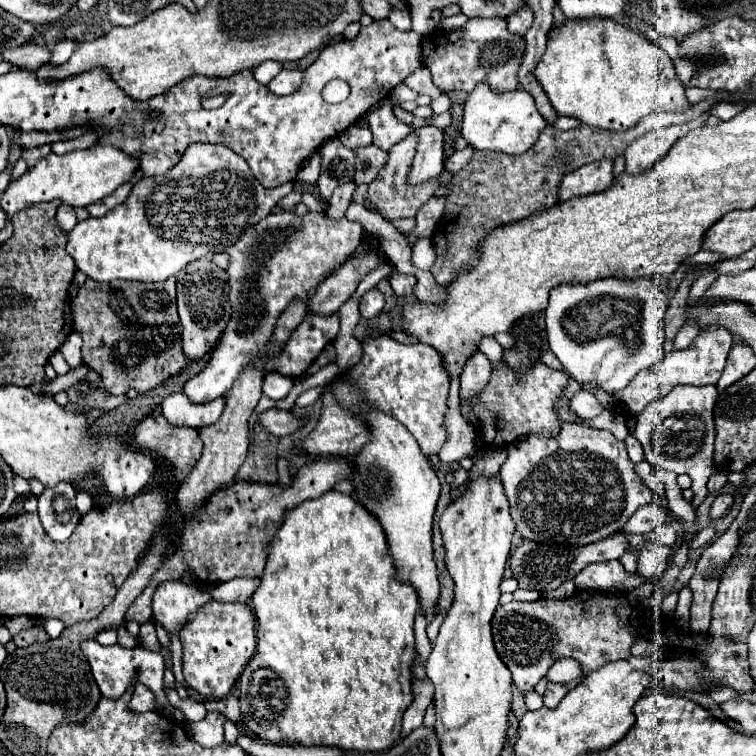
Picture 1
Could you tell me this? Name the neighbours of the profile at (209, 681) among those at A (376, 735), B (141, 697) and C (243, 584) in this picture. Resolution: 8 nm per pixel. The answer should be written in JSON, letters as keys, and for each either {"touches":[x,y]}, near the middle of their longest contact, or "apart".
{"A":{"touches":[255,645]},"B":"apart","C":{"touches":[229,600]}}

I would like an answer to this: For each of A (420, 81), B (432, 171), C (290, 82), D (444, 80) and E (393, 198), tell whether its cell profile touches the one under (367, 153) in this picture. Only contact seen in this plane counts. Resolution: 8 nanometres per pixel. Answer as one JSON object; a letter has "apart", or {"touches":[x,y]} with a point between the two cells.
{"A":"apart","B":"apart","C":"apart","D":"apart","E":{"touches":[381,169]}}

